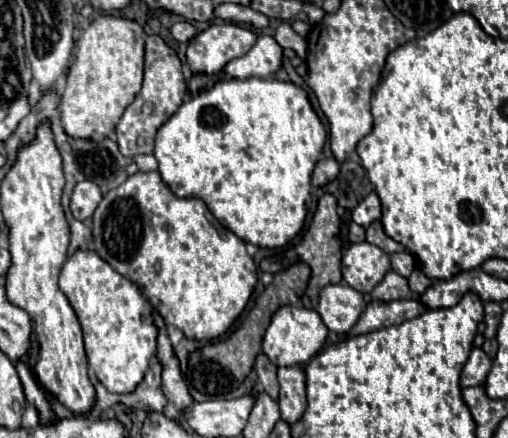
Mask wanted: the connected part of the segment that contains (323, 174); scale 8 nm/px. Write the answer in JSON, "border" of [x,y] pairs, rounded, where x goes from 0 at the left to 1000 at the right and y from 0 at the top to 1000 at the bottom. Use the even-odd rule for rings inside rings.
{"border":[[[654,358],[630,363],[622,372],[618,395],[614,395],[614,422],[618,427],[634,427],[634,422],[657,413],[665,404],[665,395],[669,395],[669,377],[665,377],[661,363],[654,363]]]}

